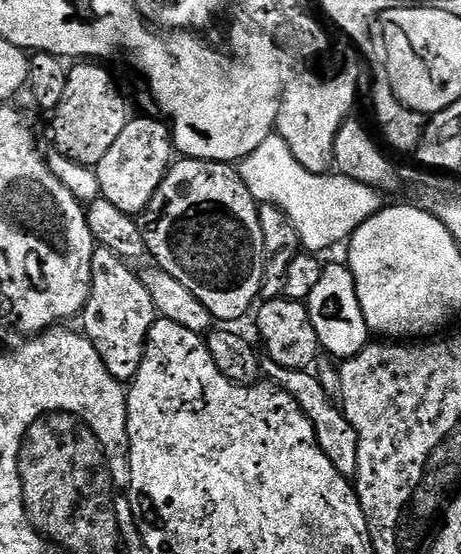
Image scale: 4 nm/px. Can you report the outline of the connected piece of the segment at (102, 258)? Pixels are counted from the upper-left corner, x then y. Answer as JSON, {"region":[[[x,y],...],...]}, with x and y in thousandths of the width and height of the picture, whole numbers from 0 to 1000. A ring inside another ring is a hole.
{"region":[[[206,448],[200,460],[200,496],[195,498],[195,531],[191,547],[178,556],[174,567],[176,599],[184,601],[200,626],[208,626],[208,641],[226,648],[226,662],[252,682],[254,688],[280,691],[304,670],[304,655],[312,648],[321,597],[338,578],[338,560],[330,532],[321,532],[321,518],[306,498],[299,500],[282,486],[275,469],[239,449]]]}

